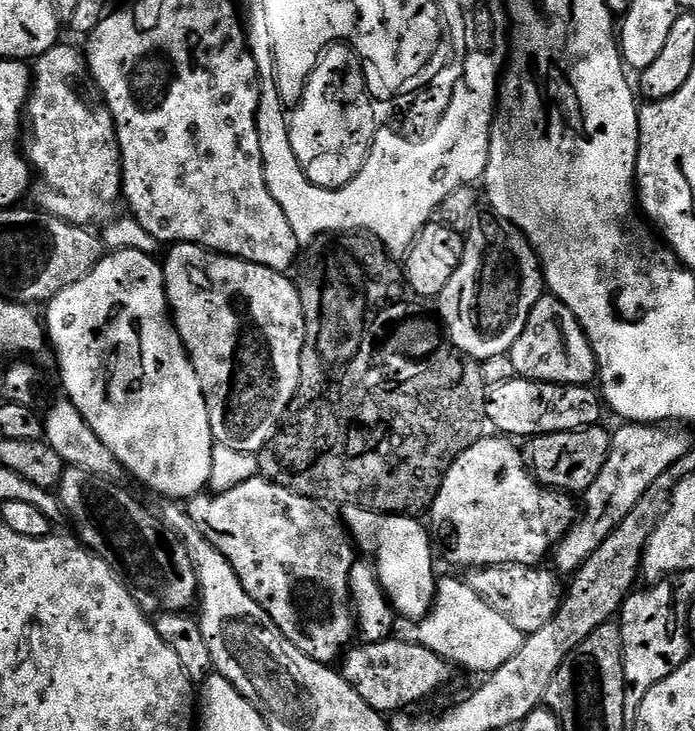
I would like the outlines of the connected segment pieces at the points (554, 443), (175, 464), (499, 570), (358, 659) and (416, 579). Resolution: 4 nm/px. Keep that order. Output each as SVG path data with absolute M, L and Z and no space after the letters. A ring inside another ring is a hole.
M604 426L584 428L581 432L555 432L545 436L533 436L527 441L526 463L533 476L545 488L565 494L582 494L598 478L608 457L612 437Z
M122 250L121 252L108 252L98 263L88 271L78 282L66 286L50 301L47 301L48 316L46 312L46 336L50 341L50 348L56 351L56 360L60 363L60 380L64 383L63 395L74 402L78 414L102 438L102 442L118 458L118 462L129 477L141 480L148 488L153 488L160 496L168 496L169 501L184 502L194 496L199 496L208 488L210 478L210 462L214 441L210 430L210 414L206 406L206 398L202 394L202 386L198 382L198 374L194 370L192 360L184 349L184 343L172 319L168 307L168 295L164 289L164 269L159 263L152 261L153 257L147 252L135 252L134 250Z
M495 564L489 568L474 568L467 573L468 586L493 607L498 614L508 619L514 629L523 634L542 630L560 608L562 599L561 577L551 567L530 564Z
M399 638L366 644L357 643L349 647L342 657L342 674L368 705L381 714L396 714L403 704L416 704L435 692L440 692L448 684L454 671L453 665L426 645Z
M353 504L343 505L342 508L342 523L348 529L351 539L359 547L361 544L366 551L376 552L376 573L392 607L403 619L405 616L413 622L423 620L432 608L438 579L438 572L432 569L434 540L429 529L425 525L424 529L420 522L410 516L388 516L384 512L371 512Z

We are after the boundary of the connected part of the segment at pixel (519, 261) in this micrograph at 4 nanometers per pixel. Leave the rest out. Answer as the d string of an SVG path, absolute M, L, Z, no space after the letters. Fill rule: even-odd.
M491 215L482 216L473 219L463 233L464 253L460 265L454 270L450 282L440 291L438 297L441 316L439 319L446 329L451 347L481 362L494 358L495 355L511 353L514 342L518 342L530 318L530 310L534 310L534 306L546 292L544 269L540 267L540 258L531 244L519 231L505 226L499 219Z

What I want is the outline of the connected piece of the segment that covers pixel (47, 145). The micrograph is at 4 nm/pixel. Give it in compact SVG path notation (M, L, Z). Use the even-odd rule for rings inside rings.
M57 42L53 48L37 56L32 68L32 92L28 96L26 109L26 120L32 123L32 129L29 132L27 129L22 140L24 159L34 173L30 200L32 196L31 203L39 211L68 224L96 226L92 224L99 225L113 219L117 215L116 203L119 205L122 200L124 183L120 174L120 147L114 118L92 81L85 53L64 43Z

